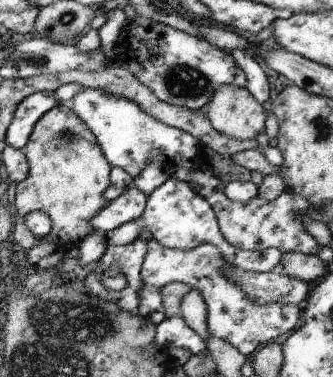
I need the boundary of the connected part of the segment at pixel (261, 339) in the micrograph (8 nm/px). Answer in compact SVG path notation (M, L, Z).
M156 240L149 242L141 267L145 287L160 289L170 282L182 282L196 288L207 305L207 328L210 334L230 342L244 355L252 355L262 345L274 342L280 335L294 331L300 319L300 305L253 302L247 293L224 272L234 269L225 260L219 247L205 243L197 248L182 251L162 247Z

